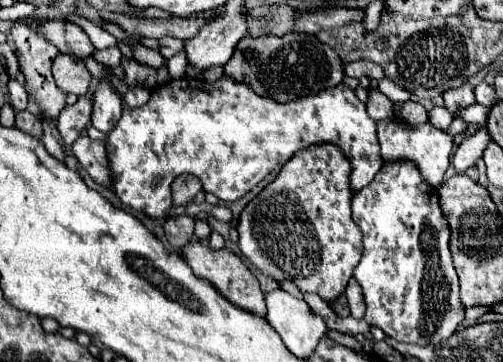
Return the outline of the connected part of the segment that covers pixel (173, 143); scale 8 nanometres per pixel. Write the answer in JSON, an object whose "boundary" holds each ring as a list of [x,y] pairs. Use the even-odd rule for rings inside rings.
{"boundary":[[[182,76],[156,88],[152,92],[152,98],[144,106],[124,106],[120,122],[108,134],[114,192],[126,206],[142,210],[144,214],[154,218],[168,216],[168,210],[172,208],[170,184],[180,174],[192,174],[200,178],[206,193],[214,194],[224,202],[234,202],[246,196],[274,168],[284,166],[288,158],[292,158],[292,154],[312,144],[334,144],[342,150],[342,154],[350,160],[352,166],[350,190],[354,194],[368,186],[378,174],[378,170],[384,166],[376,136],[376,120],[368,116],[366,104],[360,102],[354,90],[346,84],[332,86],[328,90],[322,90],[320,94],[282,104],[274,98],[256,94],[248,84],[236,82],[230,76],[222,76],[216,82]]]}

